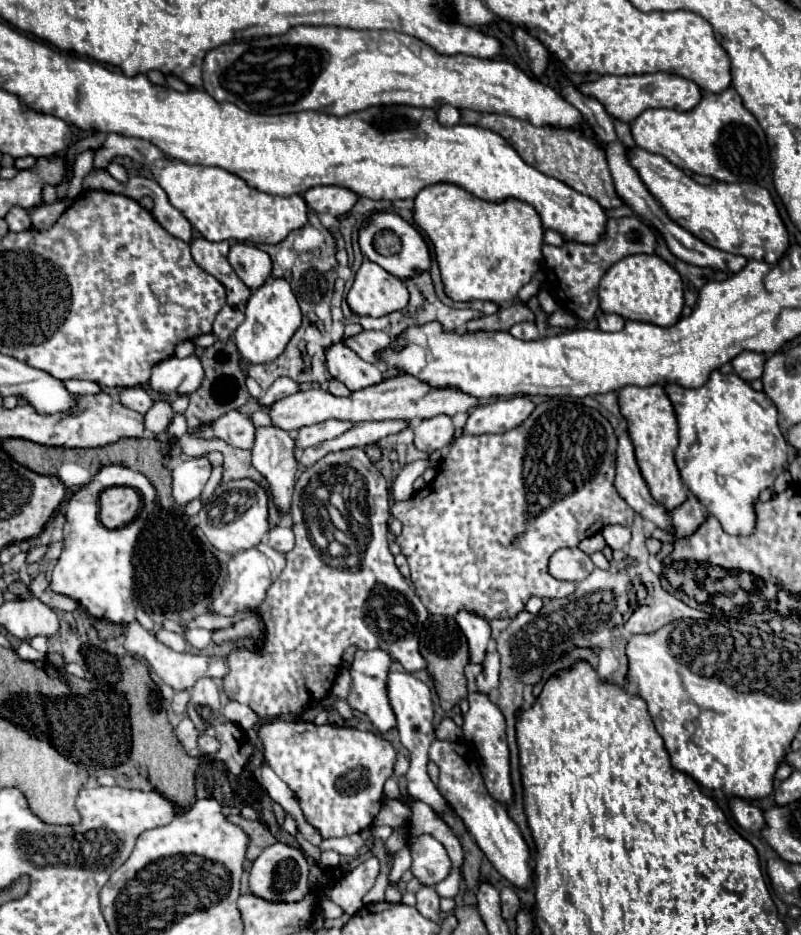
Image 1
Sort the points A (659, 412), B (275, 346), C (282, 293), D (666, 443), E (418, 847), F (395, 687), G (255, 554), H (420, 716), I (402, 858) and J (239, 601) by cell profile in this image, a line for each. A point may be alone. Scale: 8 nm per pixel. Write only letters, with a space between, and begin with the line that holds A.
A D
B C
E
F H
G J
I

